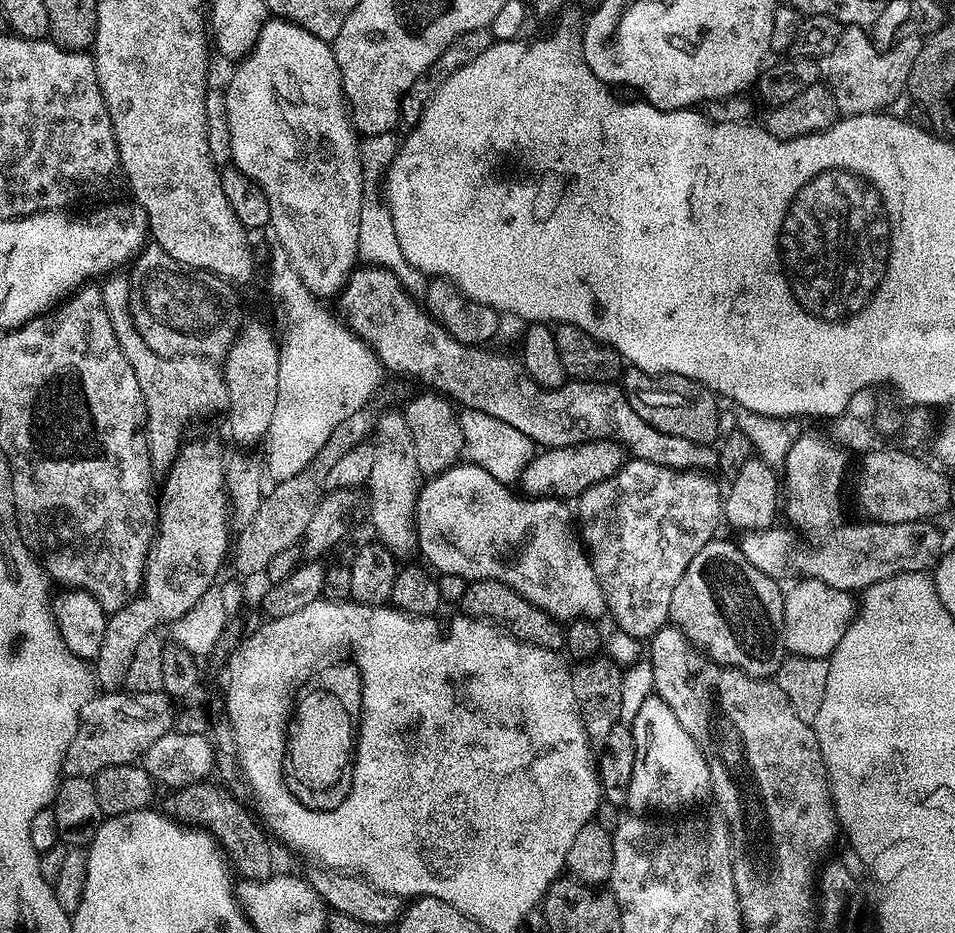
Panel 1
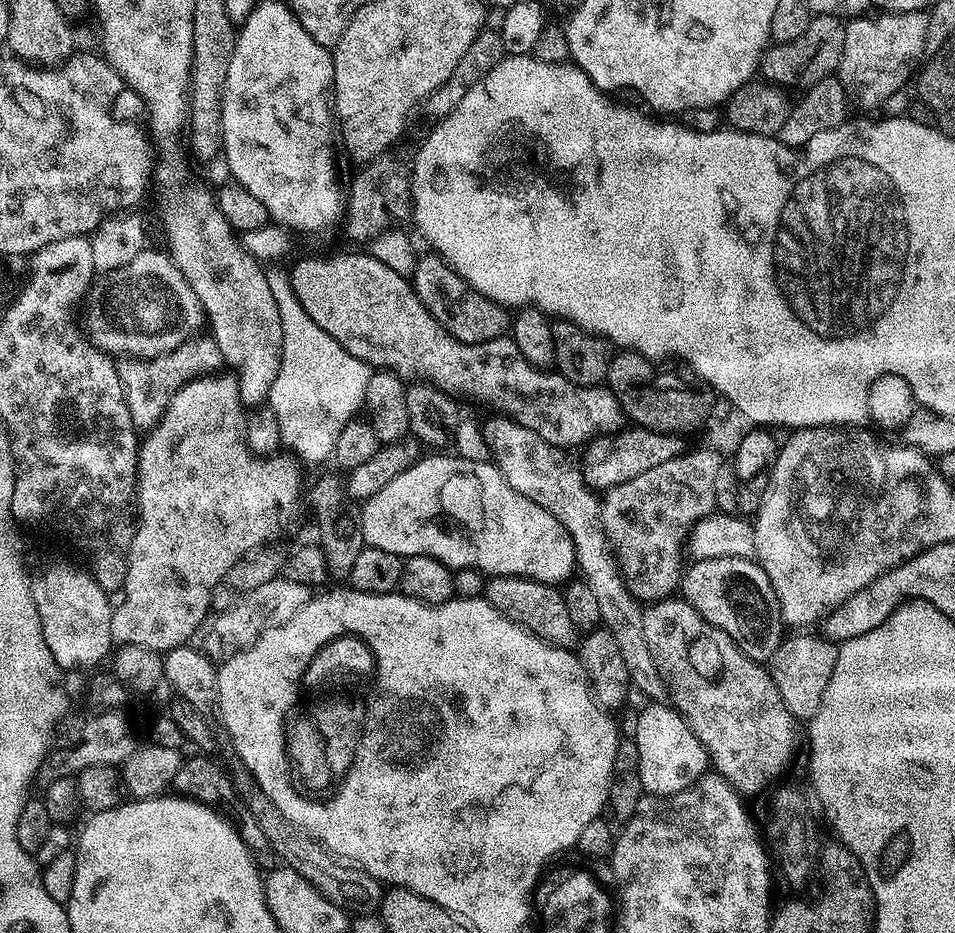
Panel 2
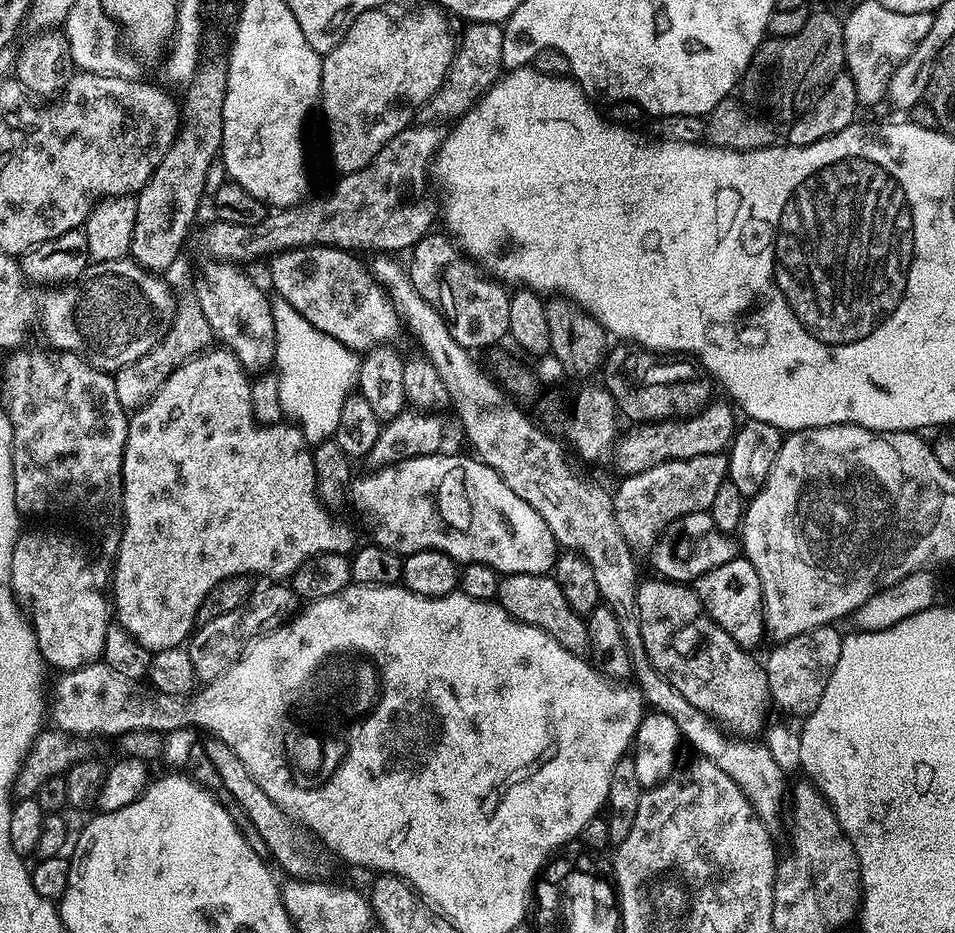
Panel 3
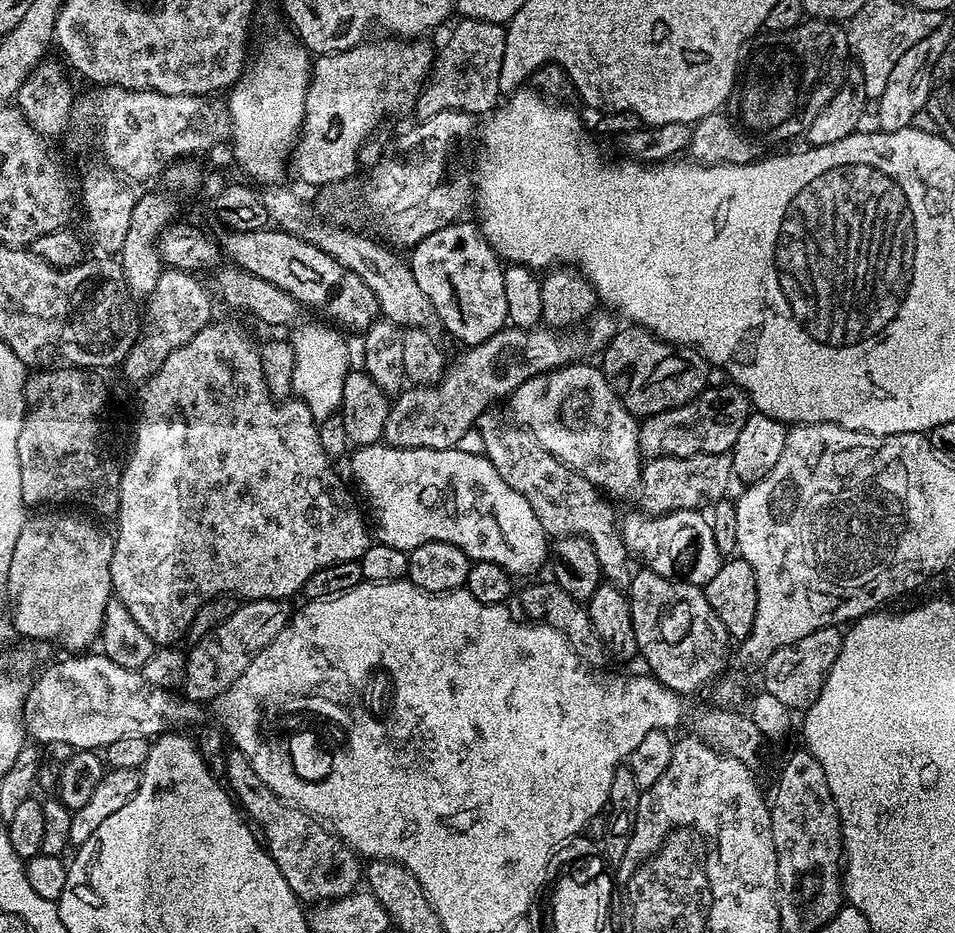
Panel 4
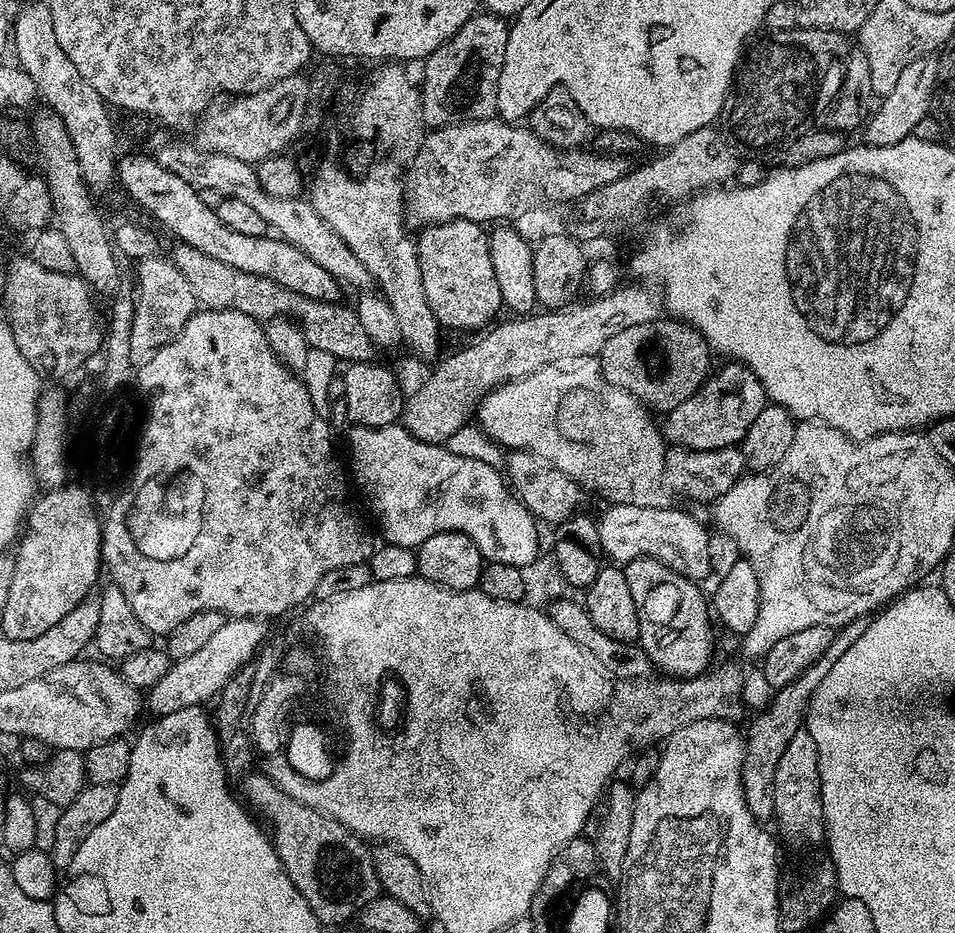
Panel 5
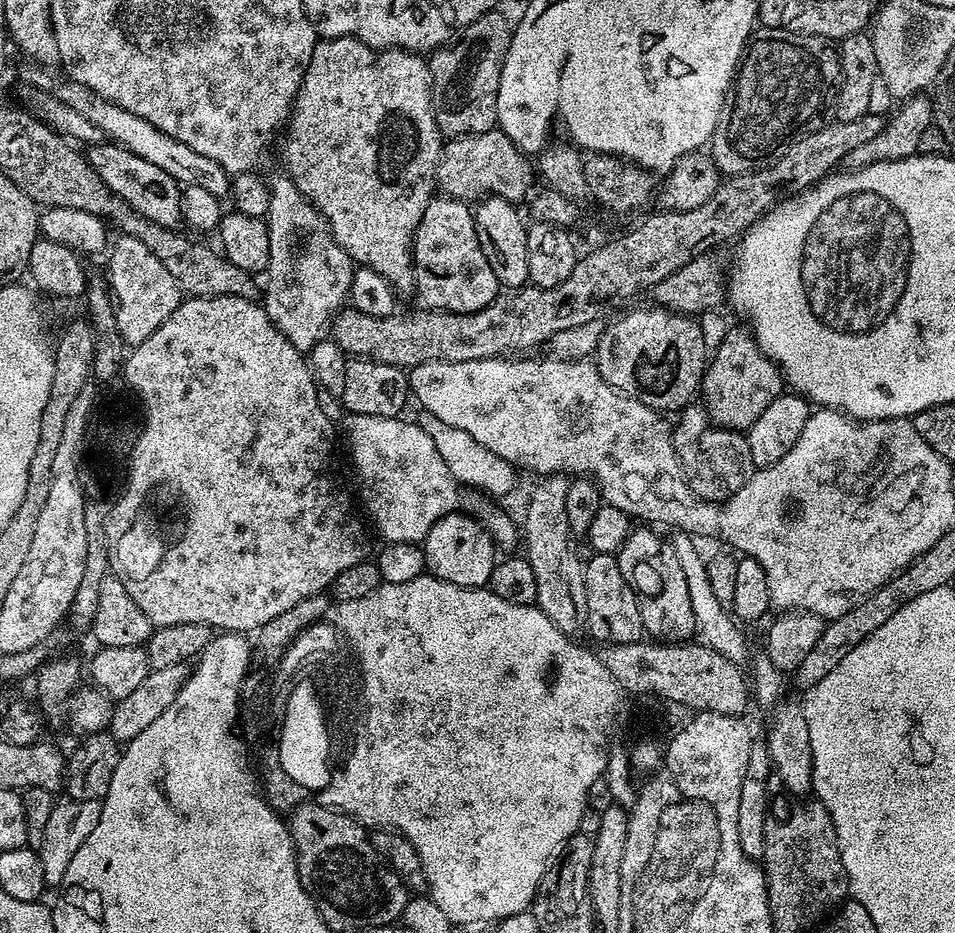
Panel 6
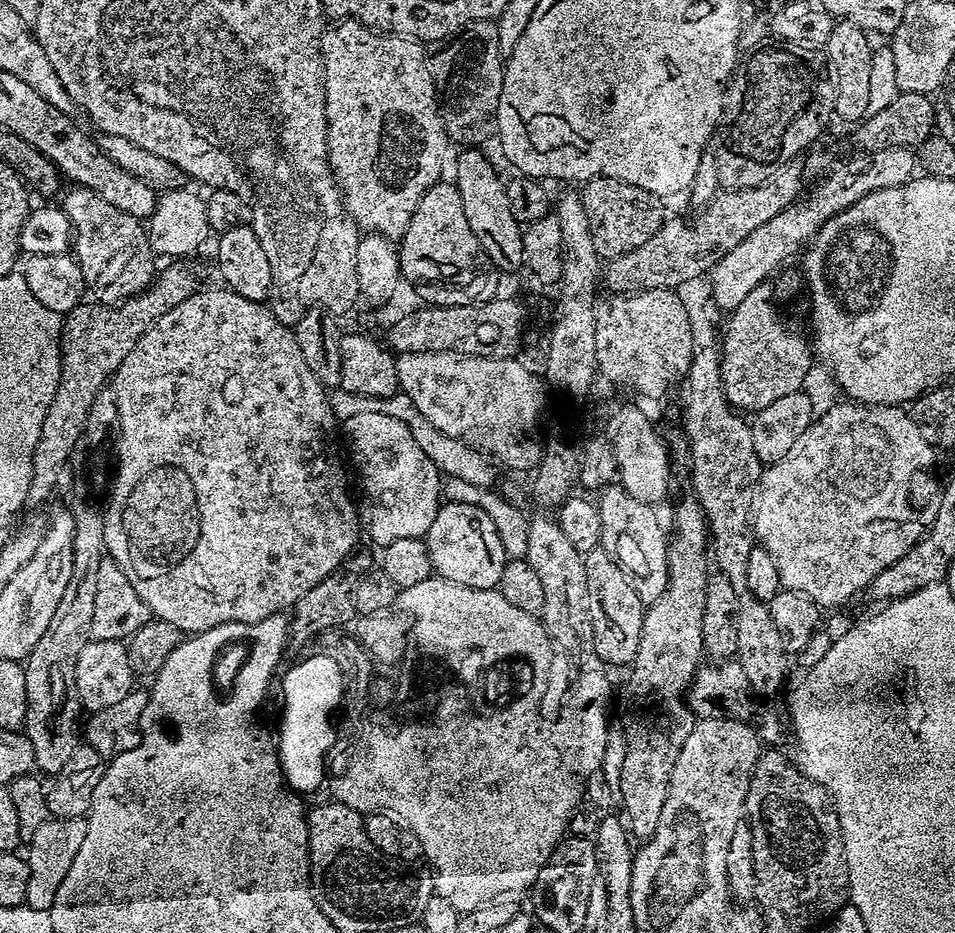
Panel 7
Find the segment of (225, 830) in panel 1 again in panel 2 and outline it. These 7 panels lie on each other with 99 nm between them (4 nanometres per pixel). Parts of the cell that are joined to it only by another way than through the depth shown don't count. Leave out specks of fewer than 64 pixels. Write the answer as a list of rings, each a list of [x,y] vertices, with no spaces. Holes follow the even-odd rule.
[[[195,754],[181,763],[178,774],[174,774],[172,779],[171,791],[175,795],[186,799],[196,800],[199,804],[206,804],[210,808],[215,808],[217,812],[225,817],[234,819],[234,827],[236,833],[242,838],[242,842],[246,846],[246,850],[251,854],[252,859],[256,862],[256,867],[261,870],[271,870],[277,867],[278,857],[276,851],[270,846],[263,830],[258,830],[258,822],[254,822],[254,818],[242,810],[240,797],[236,795],[236,788],[232,784],[231,775],[223,767],[220,768],[211,759],[208,754]]]

